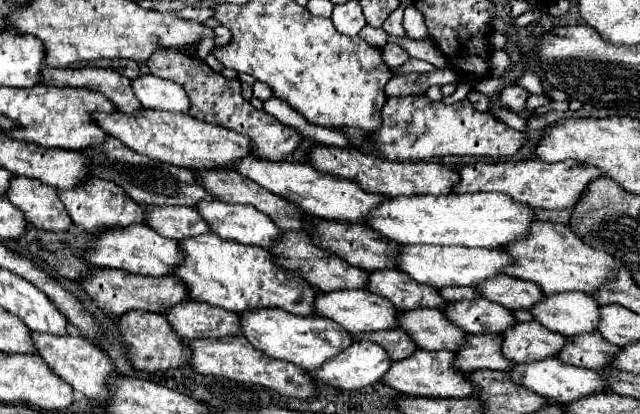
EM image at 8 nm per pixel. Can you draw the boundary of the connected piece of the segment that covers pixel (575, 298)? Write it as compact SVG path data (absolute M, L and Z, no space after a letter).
M577 291L543 295L529 313L537 323L565 337L597 331L599 325L599 305L589 295Z

